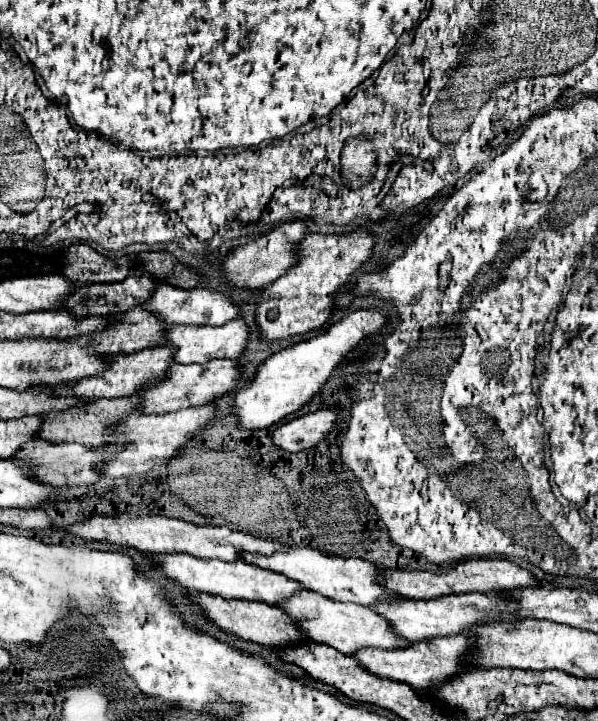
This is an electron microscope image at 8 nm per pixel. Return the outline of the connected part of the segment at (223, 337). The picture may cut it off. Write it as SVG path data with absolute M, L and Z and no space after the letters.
M236 318L224 326L170 326L166 330L168 346L176 348L174 360L180 364L206 364L214 358L232 358L238 360L244 356L244 350L250 340L250 328L242 318Z

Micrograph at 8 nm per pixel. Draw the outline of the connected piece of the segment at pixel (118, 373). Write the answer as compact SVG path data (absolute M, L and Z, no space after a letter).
M154 346L154 348L134 352L134 354L118 354L114 356L114 364L108 366L104 372L76 382L74 392L78 396L88 396L88 398L132 396L134 390L142 386L142 382L154 382L154 378L162 378L162 374L166 372L166 366L170 366L170 350L166 350L166 346Z

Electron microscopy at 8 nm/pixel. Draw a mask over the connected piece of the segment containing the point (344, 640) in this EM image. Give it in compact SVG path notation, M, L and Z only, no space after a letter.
M306 590L298 592L296 596L282 602L280 606L300 624L300 628L306 632L306 636L312 642L328 644L336 650L342 650L342 654L348 654L348 656L352 656L354 650L362 650L366 646L384 648L384 650L390 650L394 646L410 646L410 640L398 638L394 630L390 630L390 622L386 622L382 614L366 606L334 602L330 598L324 598L316 592L306 592Z

